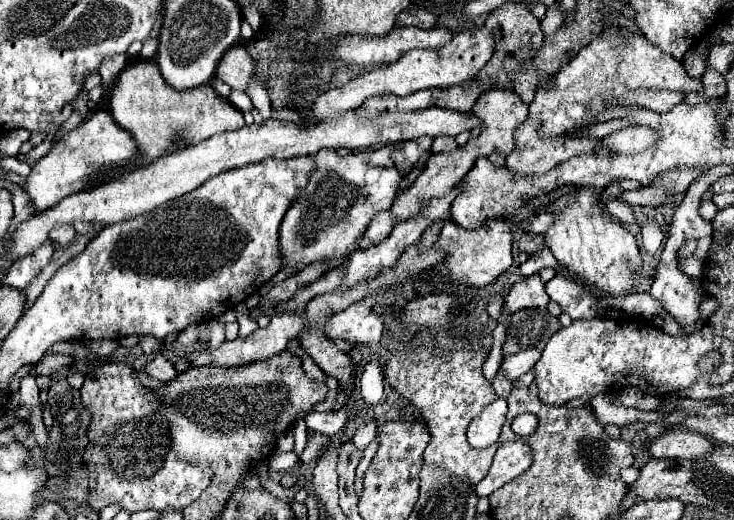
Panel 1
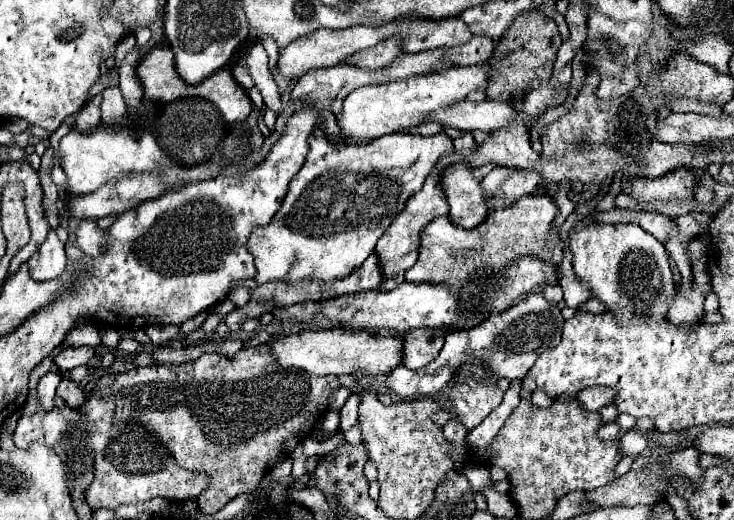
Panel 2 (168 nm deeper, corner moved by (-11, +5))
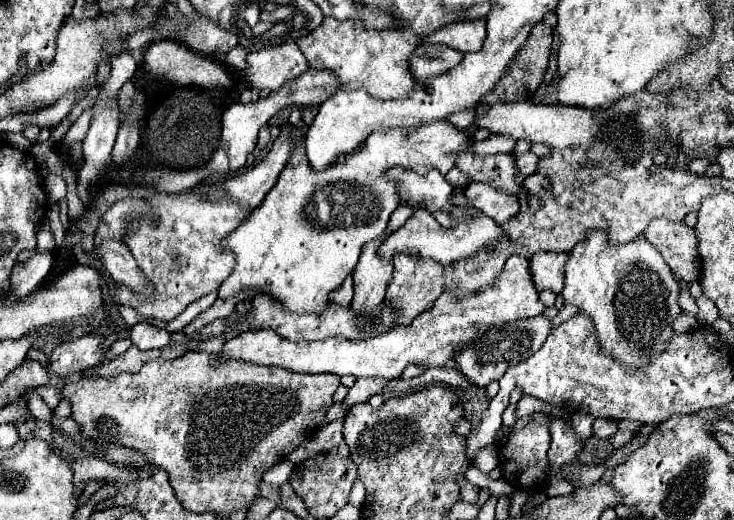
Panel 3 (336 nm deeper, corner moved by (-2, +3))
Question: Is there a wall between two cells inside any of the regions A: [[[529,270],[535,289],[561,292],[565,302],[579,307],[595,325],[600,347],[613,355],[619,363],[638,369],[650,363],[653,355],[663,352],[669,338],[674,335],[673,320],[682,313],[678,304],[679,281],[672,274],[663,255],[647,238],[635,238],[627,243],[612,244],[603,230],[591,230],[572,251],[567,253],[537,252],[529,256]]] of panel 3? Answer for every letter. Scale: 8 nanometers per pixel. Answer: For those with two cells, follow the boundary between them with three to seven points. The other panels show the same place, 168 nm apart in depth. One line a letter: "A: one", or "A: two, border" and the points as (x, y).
A: two, border (569, 252), (564, 265), (561, 291)

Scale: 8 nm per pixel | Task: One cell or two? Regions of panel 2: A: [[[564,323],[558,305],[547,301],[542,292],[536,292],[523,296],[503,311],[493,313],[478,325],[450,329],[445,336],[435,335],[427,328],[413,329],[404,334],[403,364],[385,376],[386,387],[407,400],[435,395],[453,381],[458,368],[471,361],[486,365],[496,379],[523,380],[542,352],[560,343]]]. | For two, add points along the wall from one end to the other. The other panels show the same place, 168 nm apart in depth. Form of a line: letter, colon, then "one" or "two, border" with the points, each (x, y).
A: two, border (444, 336), (439, 352), (428, 364), (413, 370), (403, 364)

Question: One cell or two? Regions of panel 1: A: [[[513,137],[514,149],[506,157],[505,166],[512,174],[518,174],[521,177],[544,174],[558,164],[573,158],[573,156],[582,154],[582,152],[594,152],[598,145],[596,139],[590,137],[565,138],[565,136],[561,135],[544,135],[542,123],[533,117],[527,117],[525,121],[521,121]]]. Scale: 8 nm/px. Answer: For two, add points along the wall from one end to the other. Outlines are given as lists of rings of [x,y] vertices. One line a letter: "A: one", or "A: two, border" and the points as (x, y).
A: one

